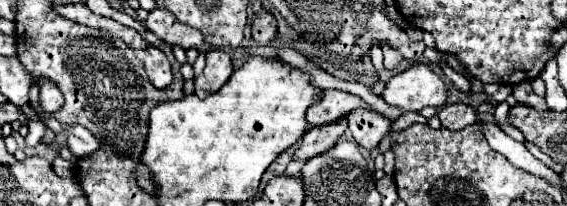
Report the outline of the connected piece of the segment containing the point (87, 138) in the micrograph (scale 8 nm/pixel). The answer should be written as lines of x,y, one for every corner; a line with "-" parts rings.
69,126
69,132
67,132
67,148
71,150
71,154
79,156
79,158
87,158
91,156
93,152
99,150
99,140
83,126

